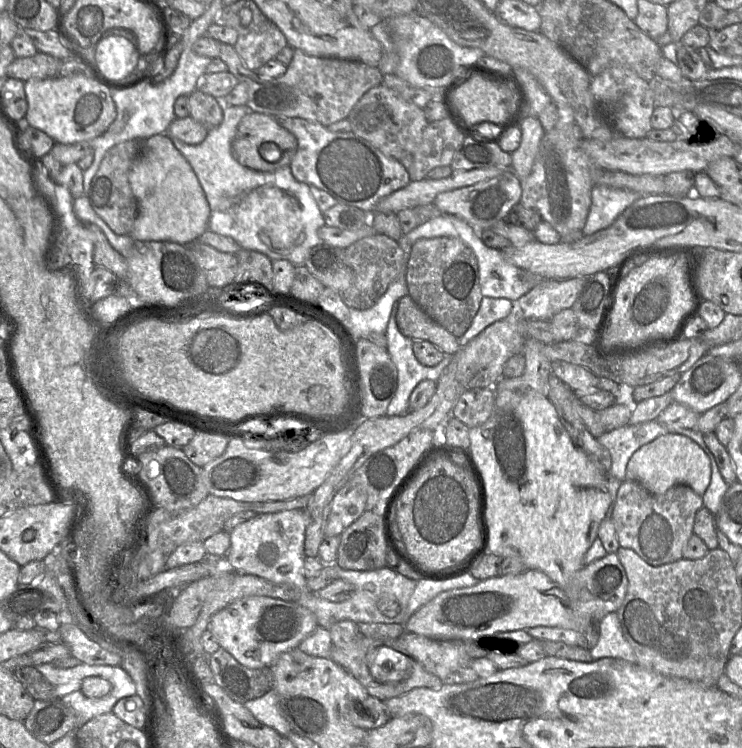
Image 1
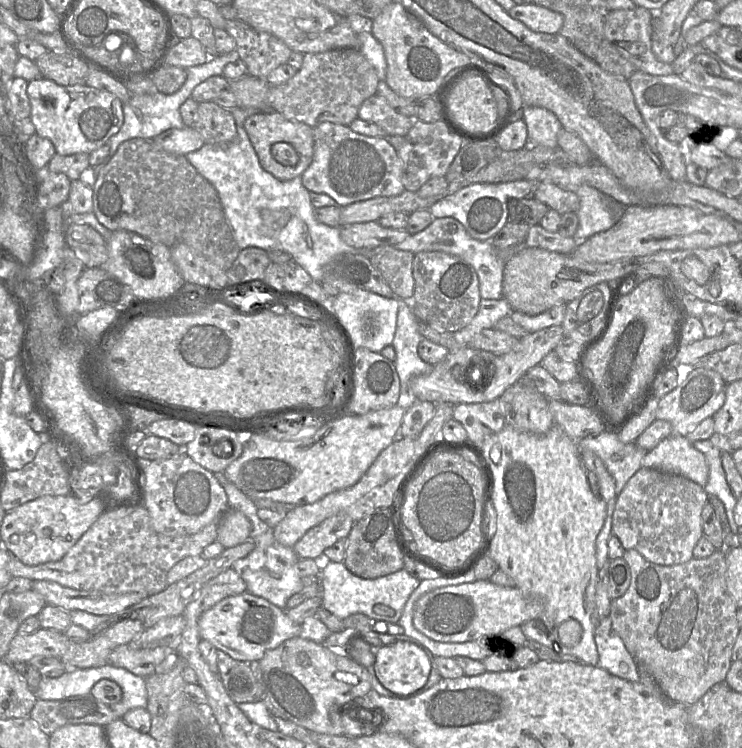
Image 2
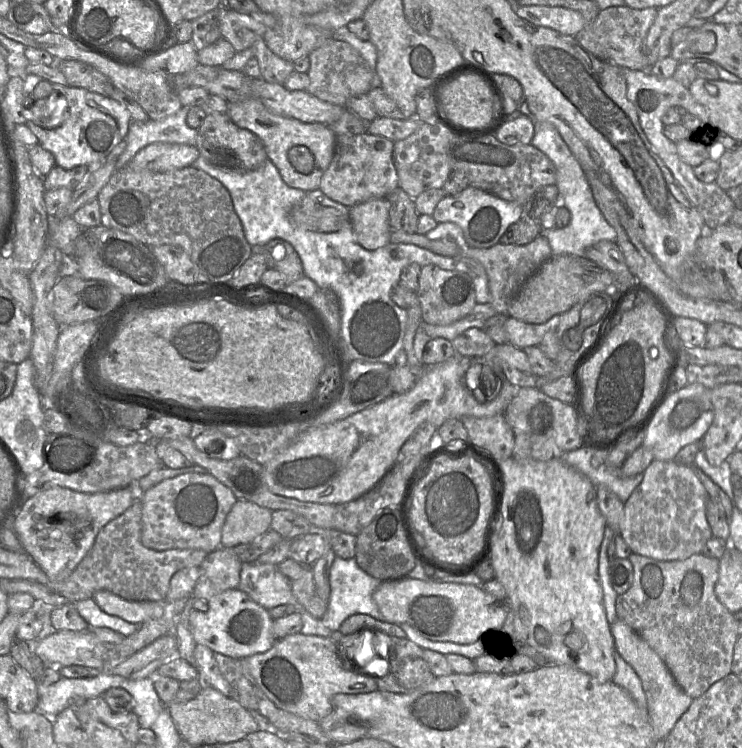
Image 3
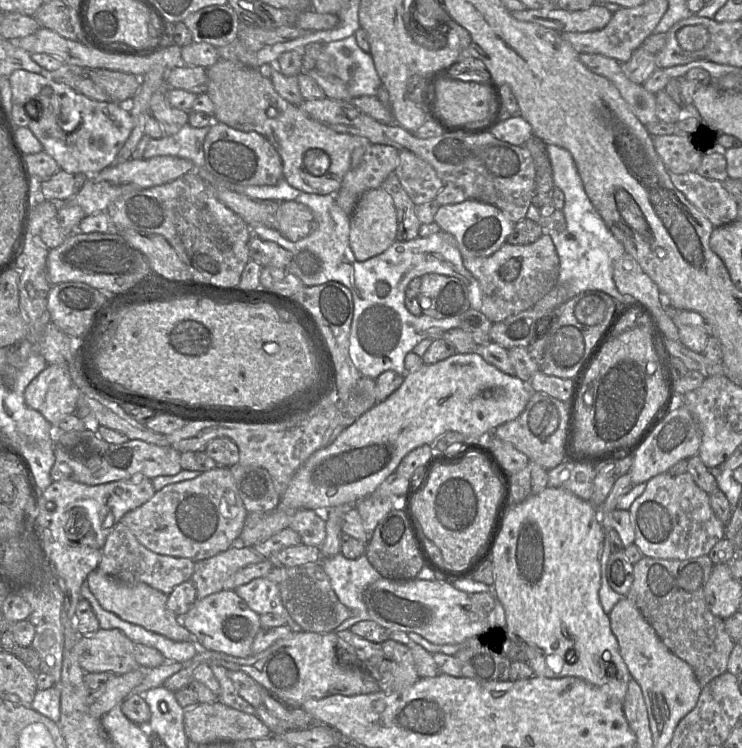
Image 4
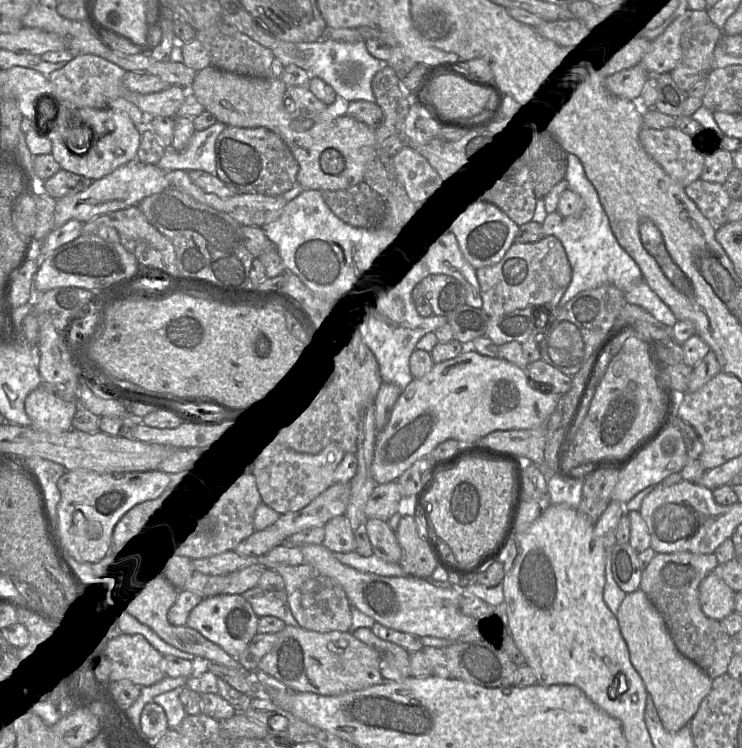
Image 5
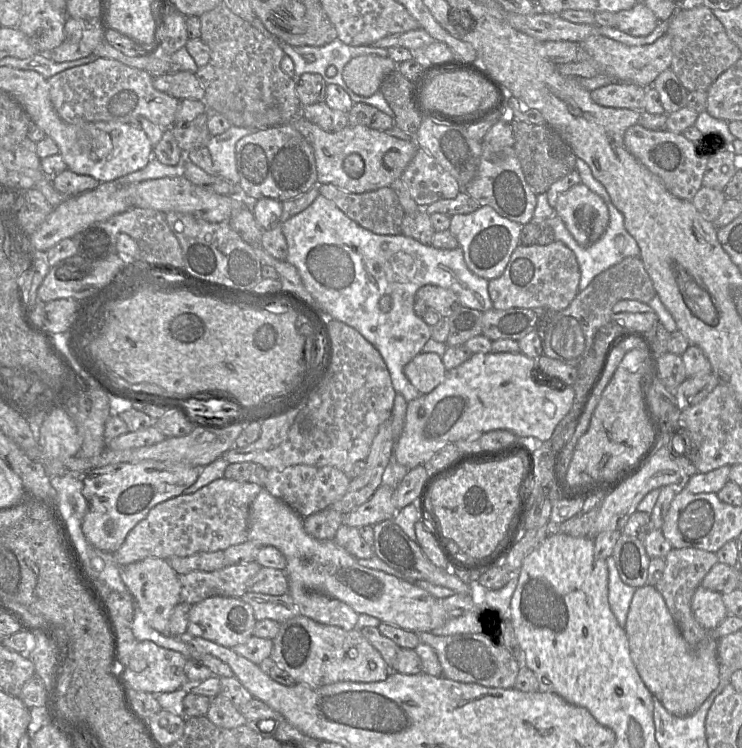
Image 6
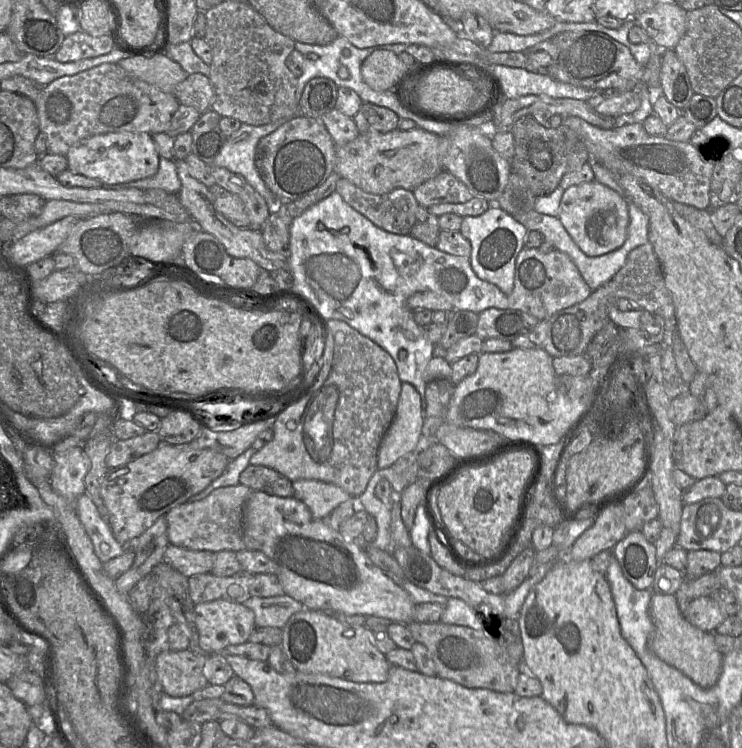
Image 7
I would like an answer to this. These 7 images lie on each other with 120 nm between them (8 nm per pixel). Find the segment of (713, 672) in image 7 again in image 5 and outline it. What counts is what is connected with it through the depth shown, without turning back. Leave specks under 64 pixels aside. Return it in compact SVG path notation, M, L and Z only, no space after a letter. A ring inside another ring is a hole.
M642 590L627 594L616 615L633 667L651 696L663 727L678 732L690 721L710 693L713 679L677 649L663 617Z

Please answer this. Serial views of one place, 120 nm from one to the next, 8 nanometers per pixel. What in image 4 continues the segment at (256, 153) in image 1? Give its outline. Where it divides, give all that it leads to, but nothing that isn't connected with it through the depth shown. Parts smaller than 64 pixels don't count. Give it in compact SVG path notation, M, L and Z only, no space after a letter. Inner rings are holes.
M219 60L206 70L208 88L206 94L214 103L214 119L236 130L255 131L264 136L278 151L283 163L286 181L301 192L319 195L335 194L340 188L345 174L351 169L354 150L353 135L339 133L325 124L309 117L299 106L290 104L274 88L270 78L260 74L258 69L237 61Z

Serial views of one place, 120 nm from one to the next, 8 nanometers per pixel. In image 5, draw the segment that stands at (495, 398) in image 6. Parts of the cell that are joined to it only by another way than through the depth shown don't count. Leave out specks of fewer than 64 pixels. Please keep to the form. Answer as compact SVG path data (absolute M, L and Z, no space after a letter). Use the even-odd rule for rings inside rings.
M468 349L468 350L465 350L463 351L461 354L459 354L458 356L456 356L455 358L453 359L450 359L450 360L447 360L447 361L444 361L444 362L441 362L441 363L438 363L438 364L435 364L432 368L432 370L427 373L424 377L420 378L420 379L413 379L411 381L411 383L400 393L400 396L391 412L391 415L390 415L390 418L389 418L389 421L387 423L387 425L384 427L384 429L380 432L377 433L377 436L376 436L376 442L375 442L375 451L374 451L374 458L373 458L373 462L372 462L372 465L371 465L371 473L372 473L372 477L375 481L376 484L385 484L385 483L388 483L388 482L392 482L392 481L397 481L398 478L407 470L409 469L417 460L421 459L421 458L424 458L424 457L427 457L427 456L430 456L431 452L442 442L444 442L445 440L447 439L456 439L458 440L462 445L464 444L467 444L467 443L472 443L472 442L477 442L479 441L482 437L488 435L489 433L493 432L493 431L496 431L496 430L518 430L518 429L533 429L533 428L537 428L537 427L540 427L540 426L544 426L544 424L546 423L546 421L548 420L548 418L550 417L550 415L555 411L556 407L557 407L557 404L560 400L560 398L562 397L562 395L560 394L557 394L557 393L553 393L552 392L552 388L551 388L551 393L543 393L539 390L536 390L534 389L533 387L530 386L529 384L529 378L528 378L528 375L526 373L526 370L516 366L515 364L505 360L505 359L502 359L500 357L496 357L496 358L492 358L492 357L488 357L488 356L484 356L484 355L481 355L479 354L478 352L476 352L475 350L473 349Z

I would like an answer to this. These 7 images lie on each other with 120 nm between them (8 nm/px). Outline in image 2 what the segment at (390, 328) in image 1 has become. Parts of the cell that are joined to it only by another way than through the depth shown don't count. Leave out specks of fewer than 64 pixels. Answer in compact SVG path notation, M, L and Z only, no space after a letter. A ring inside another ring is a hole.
M405 302L400 303L392 346L396 352L394 364L400 379L400 398L398 399L397 405L404 408L409 407L411 403L416 400L410 391L411 380L417 376L429 374L434 366L423 361L418 354L418 345L424 339L419 330L419 323L420 321L414 314L412 308Z

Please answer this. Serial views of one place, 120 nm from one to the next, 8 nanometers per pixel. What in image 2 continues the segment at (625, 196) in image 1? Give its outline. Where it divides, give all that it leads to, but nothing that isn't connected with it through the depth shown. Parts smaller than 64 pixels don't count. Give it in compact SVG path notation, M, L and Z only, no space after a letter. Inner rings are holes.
M588 185L579 187L575 193L579 198L579 208L575 212L578 227L573 236L576 239L586 240L607 231L624 212L625 206Z

